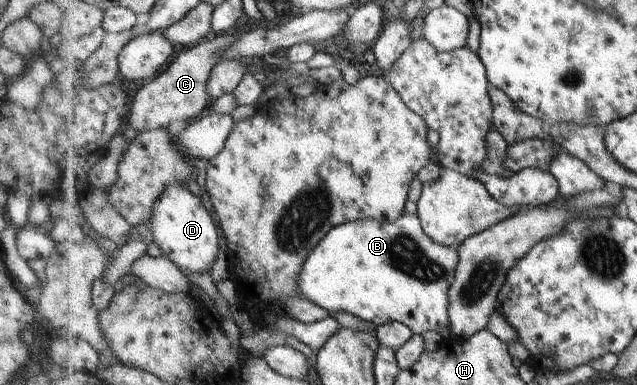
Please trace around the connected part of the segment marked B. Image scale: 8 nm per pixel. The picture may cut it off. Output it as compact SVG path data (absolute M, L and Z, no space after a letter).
M404 214L393 222L361 219L343 223L331 229L313 249L301 275L302 291L305 298L327 309L329 314L339 310L350 312L377 327L388 322L402 322L415 335L433 331L445 341L452 338L448 310L451 308L451 286L456 280L456 266L460 260L456 248L436 243L429 238L418 215Z

